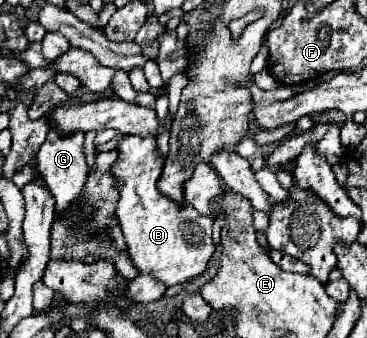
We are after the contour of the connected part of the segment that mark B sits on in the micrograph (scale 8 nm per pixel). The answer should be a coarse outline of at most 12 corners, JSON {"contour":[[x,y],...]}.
{"contour":[[155,134],[111,166],[133,264],[167,286],[199,278],[213,218],[157,190]]}

